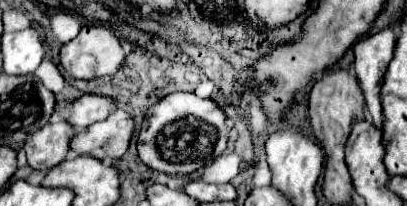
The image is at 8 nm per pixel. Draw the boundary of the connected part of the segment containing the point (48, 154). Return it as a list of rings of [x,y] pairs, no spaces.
[[[67,122],[47,124],[39,132],[25,138],[23,152],[27,154],[27,164],[35,170],[51,170],[63,162],[71,150],[71,138],[75,128]]]

